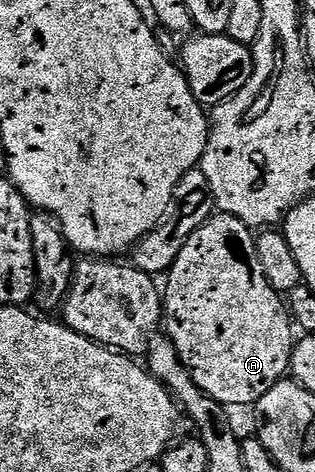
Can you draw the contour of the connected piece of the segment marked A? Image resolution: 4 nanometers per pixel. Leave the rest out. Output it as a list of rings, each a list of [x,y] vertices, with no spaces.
[[[224,212],[210,216],[189,238],[189,242],[185,242],[185,246],[181,246],[181,254],[177,254],[170,272],[166,273],[167,288],[165,284],[162,289],[166,339],[170,340],[172,346],[177,350],[177,354],[181,358],[181,362],[189,370],[193,382],[197,382],[197,386],[206,396],[213,398],[221,405],[229,403],[256,405],[258,400],[275,383],[288,375],[291,366],[291,351],[295,349],[297,343],[297,332],[293,327],[293,319],[288,305],[285,303],[284,297],[275,292],[273,286],[269,286],[269,282],[265,278],[265,270],[261,270],[261,258],[257,254],[257,246],[255,245],[256,239],[256,233],[248,228],[245,222],[241,222],[241,218],[233,218]]]

